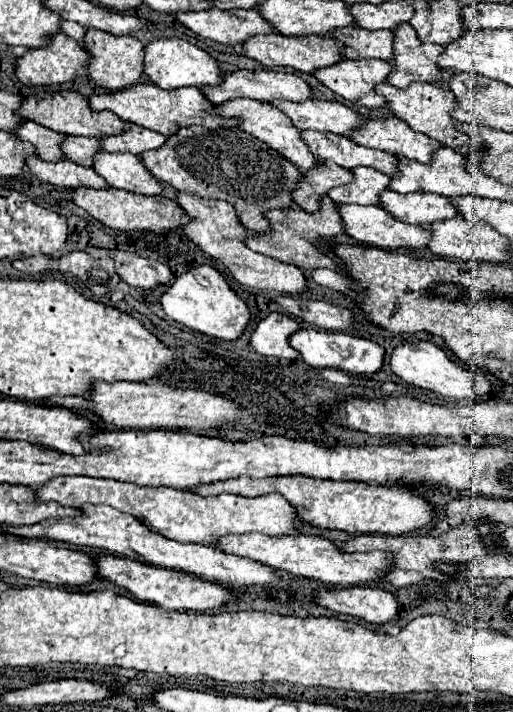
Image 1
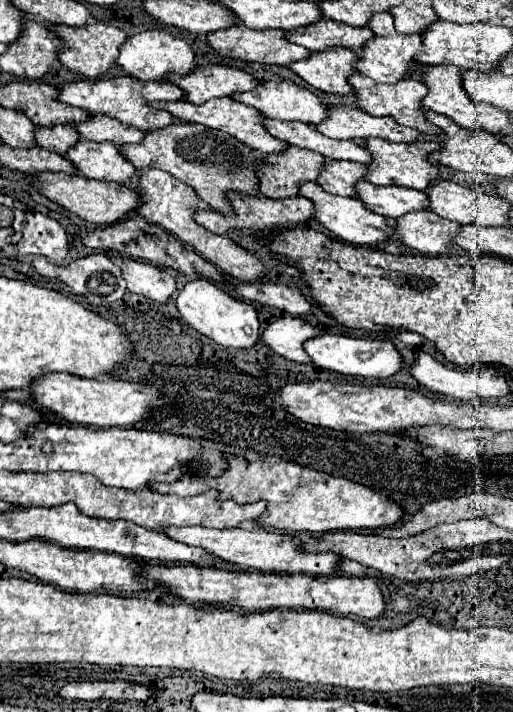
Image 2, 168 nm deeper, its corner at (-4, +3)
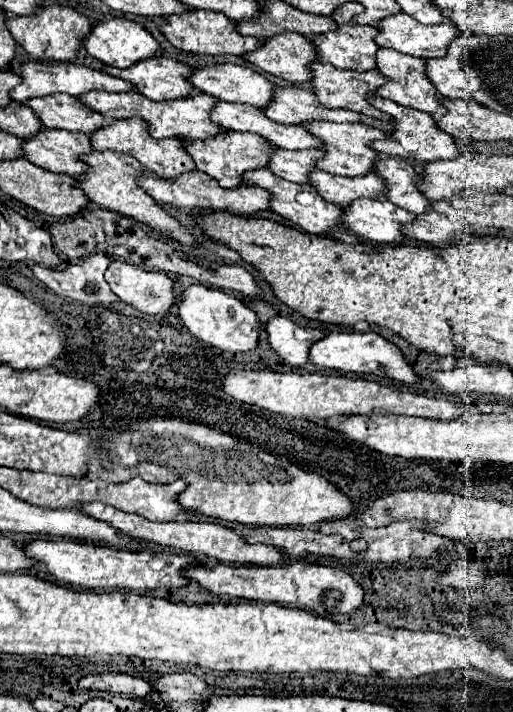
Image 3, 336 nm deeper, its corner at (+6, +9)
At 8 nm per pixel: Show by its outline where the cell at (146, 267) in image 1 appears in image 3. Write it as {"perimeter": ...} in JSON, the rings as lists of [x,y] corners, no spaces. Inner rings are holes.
{"perimeter":[[[112,261],[106,271],[106,281],[122,301],[148,315],[166,313],[174,303],[174,283],[166,273],[144,271],[132,263]]]}

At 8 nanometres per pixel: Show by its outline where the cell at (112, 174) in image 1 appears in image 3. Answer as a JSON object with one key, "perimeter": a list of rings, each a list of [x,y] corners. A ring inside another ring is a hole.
{"perimeter":[[[44,129],[34,139],[28,139],[24,143],[28,161],[48,171],[66,173],[72,177],[80,177],[84,171],[88,171],[82,155],[90,151],[92,145],[88,135],[60,129]]]}

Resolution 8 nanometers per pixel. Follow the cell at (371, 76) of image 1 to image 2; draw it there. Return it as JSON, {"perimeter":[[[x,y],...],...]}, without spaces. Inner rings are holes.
{"perimeter":[[[332,47],[326,51],[314,51],[308,59],[294,61],[288,69],[294,71],[300,79],[304,79],[310,87],[336,93],[336,95],[352,95],[354,89],[346,85],[346,77],[354,73],[352,63],[356,61],[354,51],[344,47]]]}

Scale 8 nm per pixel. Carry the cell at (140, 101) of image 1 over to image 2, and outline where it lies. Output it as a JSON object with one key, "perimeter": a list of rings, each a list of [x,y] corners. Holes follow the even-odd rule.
{"perimeter":[[[122,75],[114,79],[96,79],[96,81],[94,79],[72,81],[72,83],[64,83],[58,93],[58,101],[62,103],[68,103],[68,105],[82,103],[76,107],[92,111],[92,113],[106,113],[142,131],[154,131],[174,123],[170,113],[158,113],[156,109],[150,109],[148,101],[178,101],[178,99],[182,99],[182,91],[176,85],[170,85],[164,81],[140,81],[130,75]],[[84,103],[96,103],[96,105],[84,105]]]}

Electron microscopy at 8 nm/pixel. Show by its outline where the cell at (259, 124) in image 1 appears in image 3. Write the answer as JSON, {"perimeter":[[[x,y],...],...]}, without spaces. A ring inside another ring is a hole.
{"perimeter":[[[90,91],[88,95],[80,97],[80,101],[106,117],[114,117],[114,119],[140,117],[140,119],[150,123],[150,135],[156,139],[174,137],[174,135],[186,137],[186,139],[208,139],[208,137],[218,135],[218,133],[228,133],[222,127],[218,127],[218,123],[210,121],[212,107],[216,107],[216,103],[220,99],[216,99],[212,95],[204,95],[204,93],[198,93],[194,97],[186,97],[186,99],[174,99],[174,101],[152,101],[152,99],[144,99],[144,95],[140,95],[136,91],[128,91],[128,93]]]}

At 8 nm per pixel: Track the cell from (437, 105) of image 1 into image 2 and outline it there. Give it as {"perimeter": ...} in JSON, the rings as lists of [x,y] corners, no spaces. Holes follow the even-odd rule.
{"perimeter":[[[352,73],[348,77],[348,83],[352,85],[354,93],[356,93],[356,105],[358,109],[366,111],[368,115],[372,117],[380,117],[380,115],[390,115],[394,117],[400,125],[406,125],[406,127],[412,127],[424,135],[442,135],[442,131],[434,129],[426,117],[422,117],[424,109],[420,105],[422,97],[426,95],[426,85],[422,85],[422,81],[418,79],[402,79],[398,83],[384,83],[384,85],[378,85],[374,81],[370,81],[368,77],[362,77],[360,73]]]}

